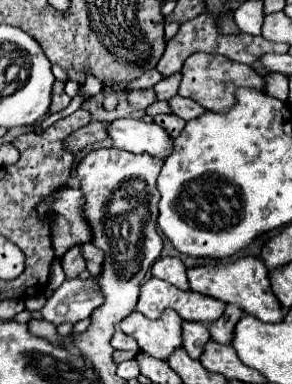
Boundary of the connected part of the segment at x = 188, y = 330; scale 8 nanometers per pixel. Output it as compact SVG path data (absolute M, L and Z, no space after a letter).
M183 323L183 349L193 357L199 359L203 345L209 341L209 331L203 323Z

